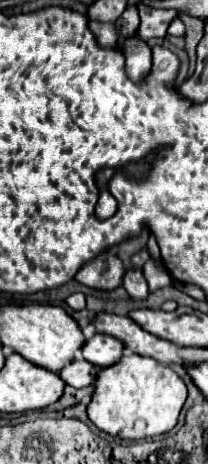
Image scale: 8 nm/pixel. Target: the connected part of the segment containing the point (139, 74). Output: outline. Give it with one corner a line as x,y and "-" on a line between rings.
136,36
126,38
126,48
128,48
128,54
124,54
126,56
126,74
132,82
140,84
148,78
152,70
152,52
146,46
146,42
140,42

